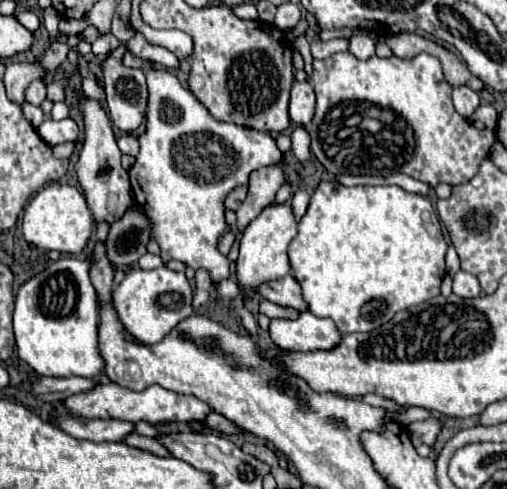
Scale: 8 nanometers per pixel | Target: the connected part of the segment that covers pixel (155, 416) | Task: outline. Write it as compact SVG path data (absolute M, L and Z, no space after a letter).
M106 382L106 384L96 384L94 390L82 392L82 394L74 394L68 400L64 400L66 408L74 414L74 416L84 416L84 418L120 418L120 420L128 420L128 422L138 422L138 420L146 420L150 424L164 424L164 422L204 422L206 416L212 412L212 408L208 404L204 404L202 400L194 398L194 396L184 396L184 394L176 394L172 390L166 390L158 384L148 386L142 392L134 392L130 388L118 386L114 382Z

